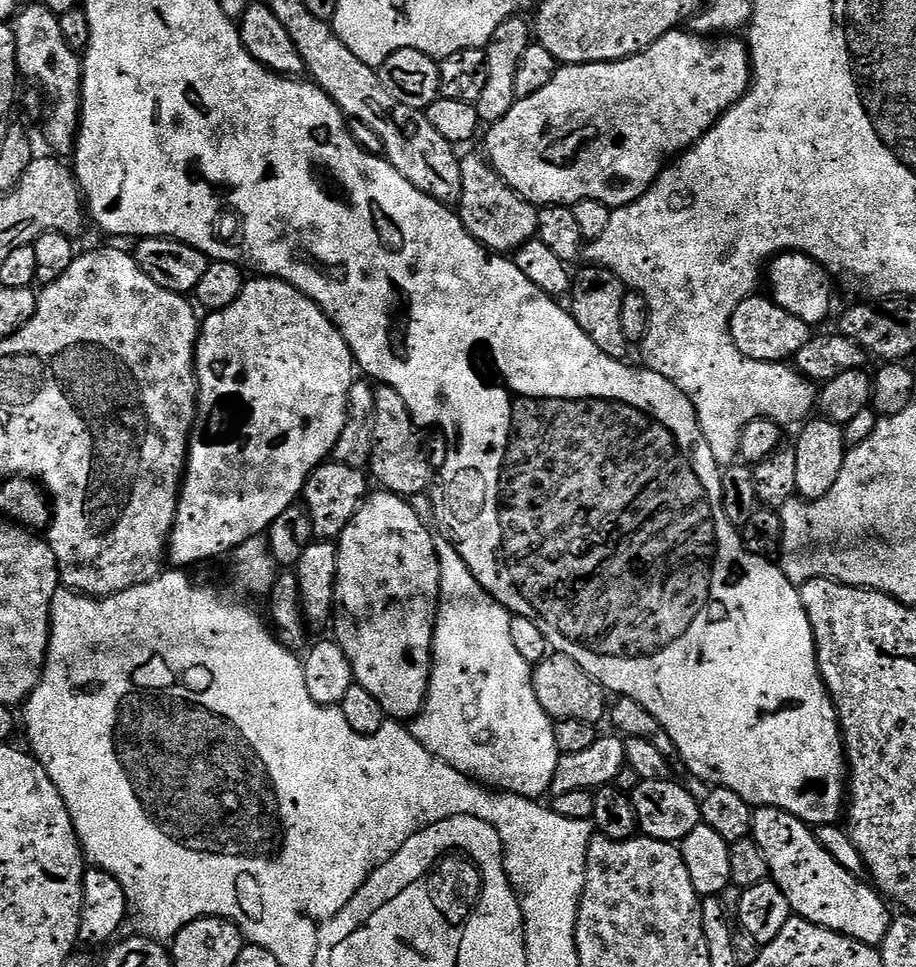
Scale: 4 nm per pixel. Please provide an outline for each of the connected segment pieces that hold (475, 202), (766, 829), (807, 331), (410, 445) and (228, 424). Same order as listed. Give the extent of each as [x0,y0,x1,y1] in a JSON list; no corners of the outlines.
[[458,155,538,254],[751,808,894,946],[730,294,814,366],[370,386,434,498],[168,279,354,566]]

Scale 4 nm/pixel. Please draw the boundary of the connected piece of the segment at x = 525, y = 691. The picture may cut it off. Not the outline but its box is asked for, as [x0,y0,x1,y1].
[411,532,562,800]

